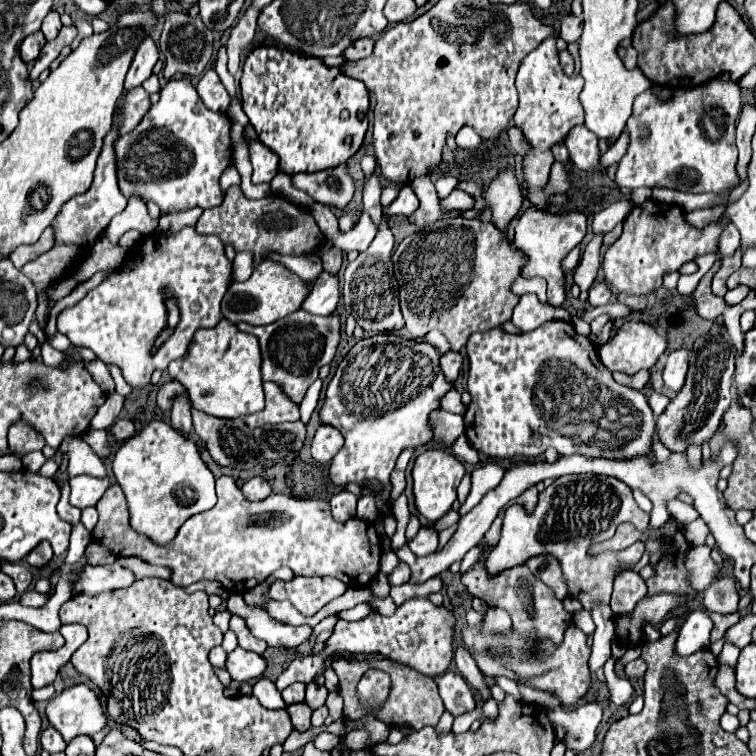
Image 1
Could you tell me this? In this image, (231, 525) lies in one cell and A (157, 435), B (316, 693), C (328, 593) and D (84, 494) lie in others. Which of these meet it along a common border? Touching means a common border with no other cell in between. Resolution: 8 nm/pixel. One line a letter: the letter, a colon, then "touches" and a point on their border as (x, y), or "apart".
A: touches (178, 528)
B: apart
C: touches (324, 576)
D: touches (103, 493)

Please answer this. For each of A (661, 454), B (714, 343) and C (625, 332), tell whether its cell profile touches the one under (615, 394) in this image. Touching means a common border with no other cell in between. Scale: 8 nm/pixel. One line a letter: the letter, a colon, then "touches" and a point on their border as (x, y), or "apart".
A: touches (650, 445)
B: touches (656, 425)
C: touches (602, 362)

